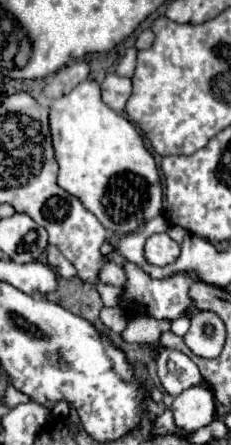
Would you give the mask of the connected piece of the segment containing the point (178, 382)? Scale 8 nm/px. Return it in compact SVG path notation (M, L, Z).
M159 346L157 350L157 374L159 374L161 386L171 396L177 396L185 388L191 388L203 382L199 368L189 356L185 356L179 350L167 350L165 346Z

